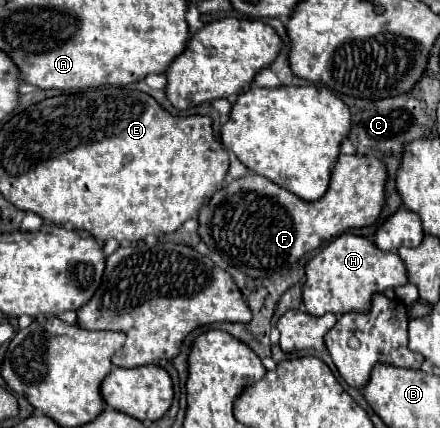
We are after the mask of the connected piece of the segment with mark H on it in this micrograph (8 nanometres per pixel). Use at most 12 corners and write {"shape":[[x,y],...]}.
{"shape":[[355,234],[307,264],[309,314],[371,310],[409,284],[397,252]]}

